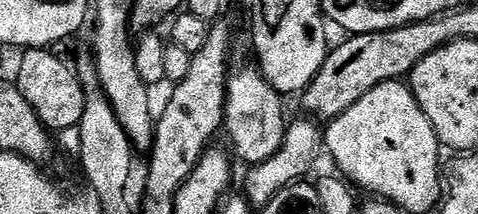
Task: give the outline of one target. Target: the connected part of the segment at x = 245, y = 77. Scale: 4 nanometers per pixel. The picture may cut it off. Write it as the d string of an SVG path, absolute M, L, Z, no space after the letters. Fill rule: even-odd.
M235 67L231 71L226 81L224 132L230 135L230 140L234 143L233 155L238 155L243 160L243 165L264 162L272 158L276 150L280 150L288 123L282 102L283 97L265 80L257 67Z

